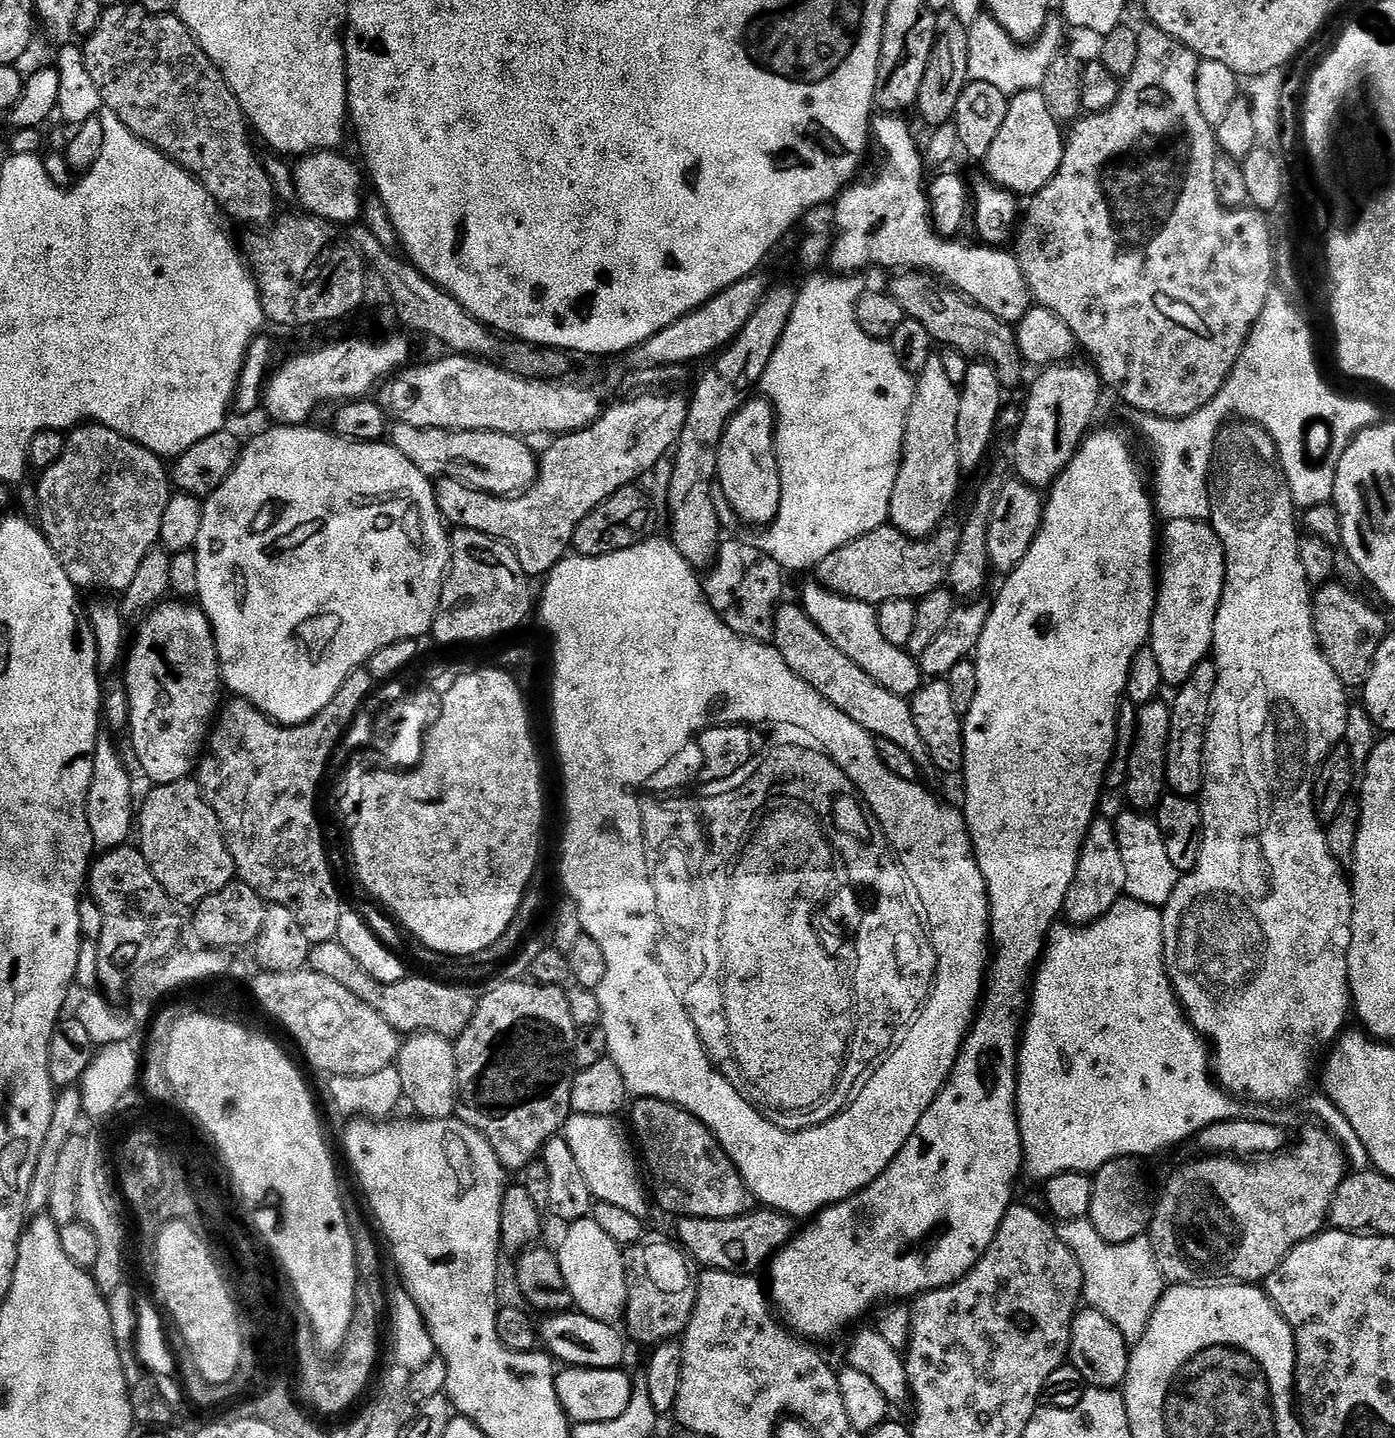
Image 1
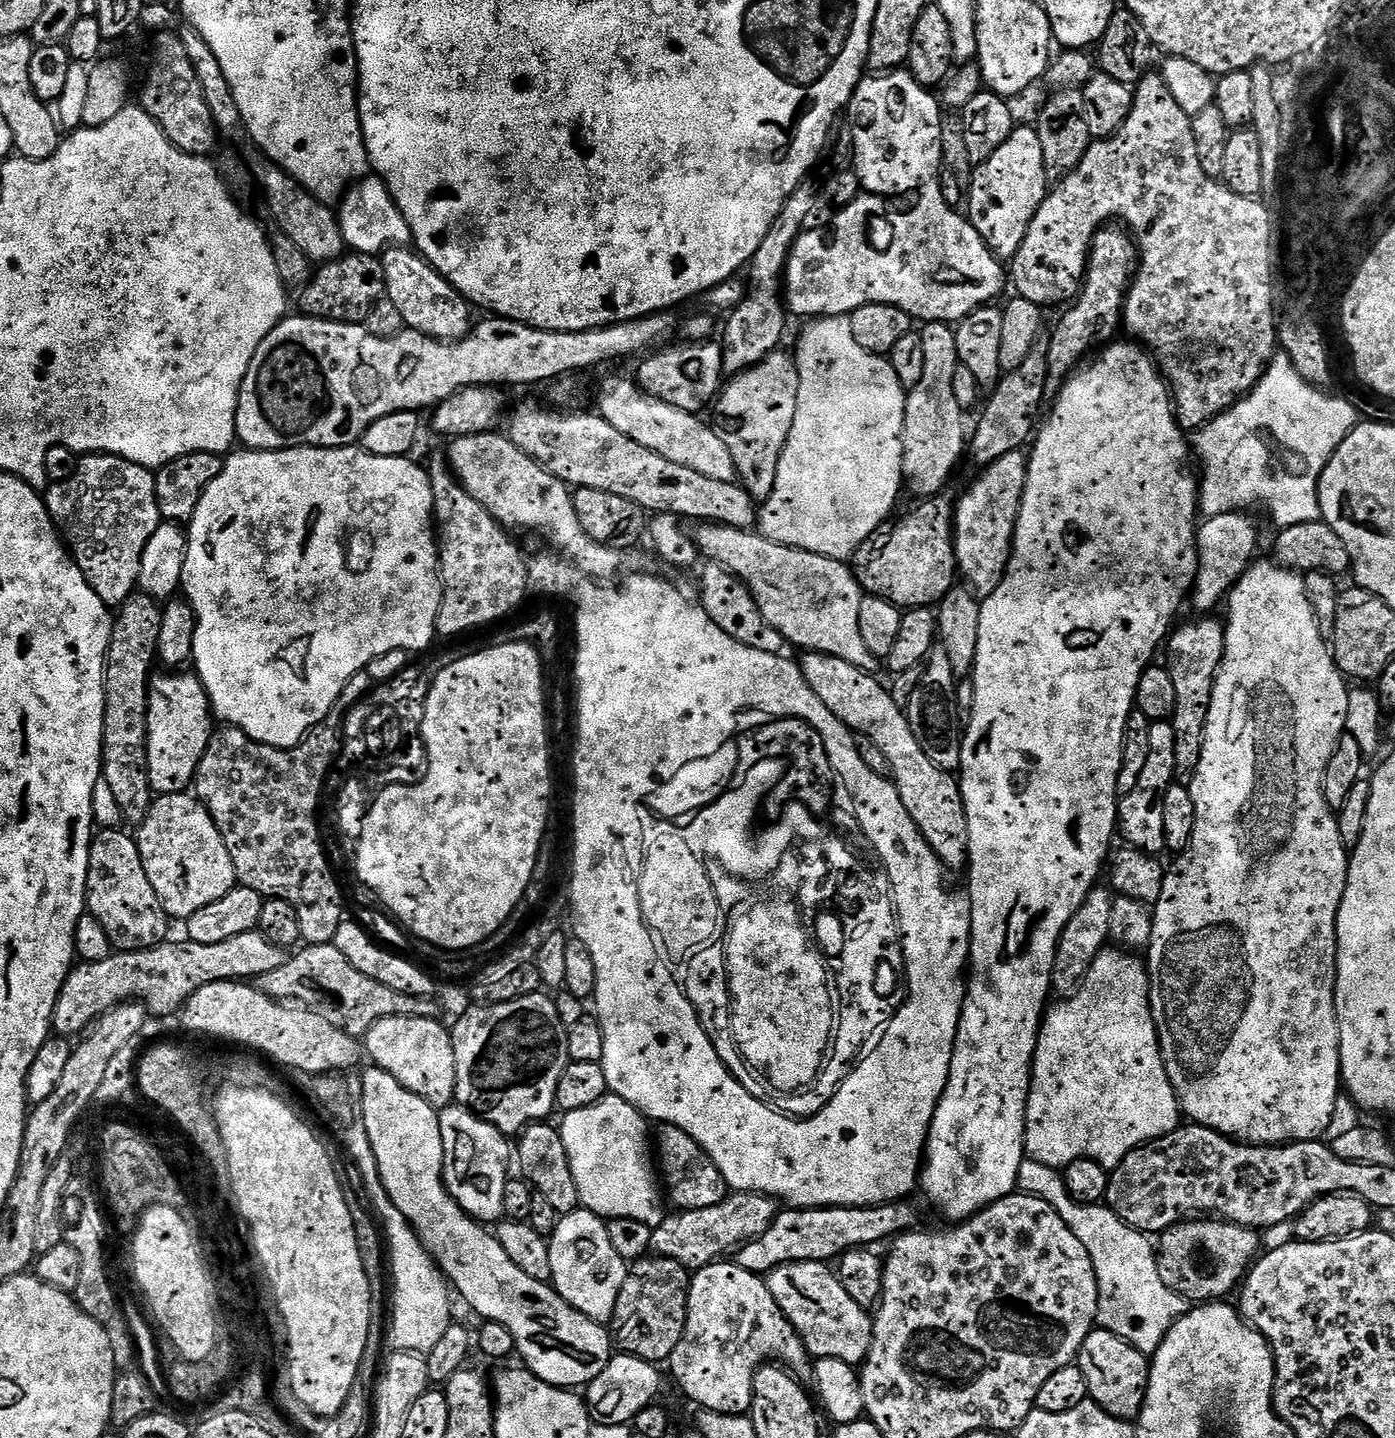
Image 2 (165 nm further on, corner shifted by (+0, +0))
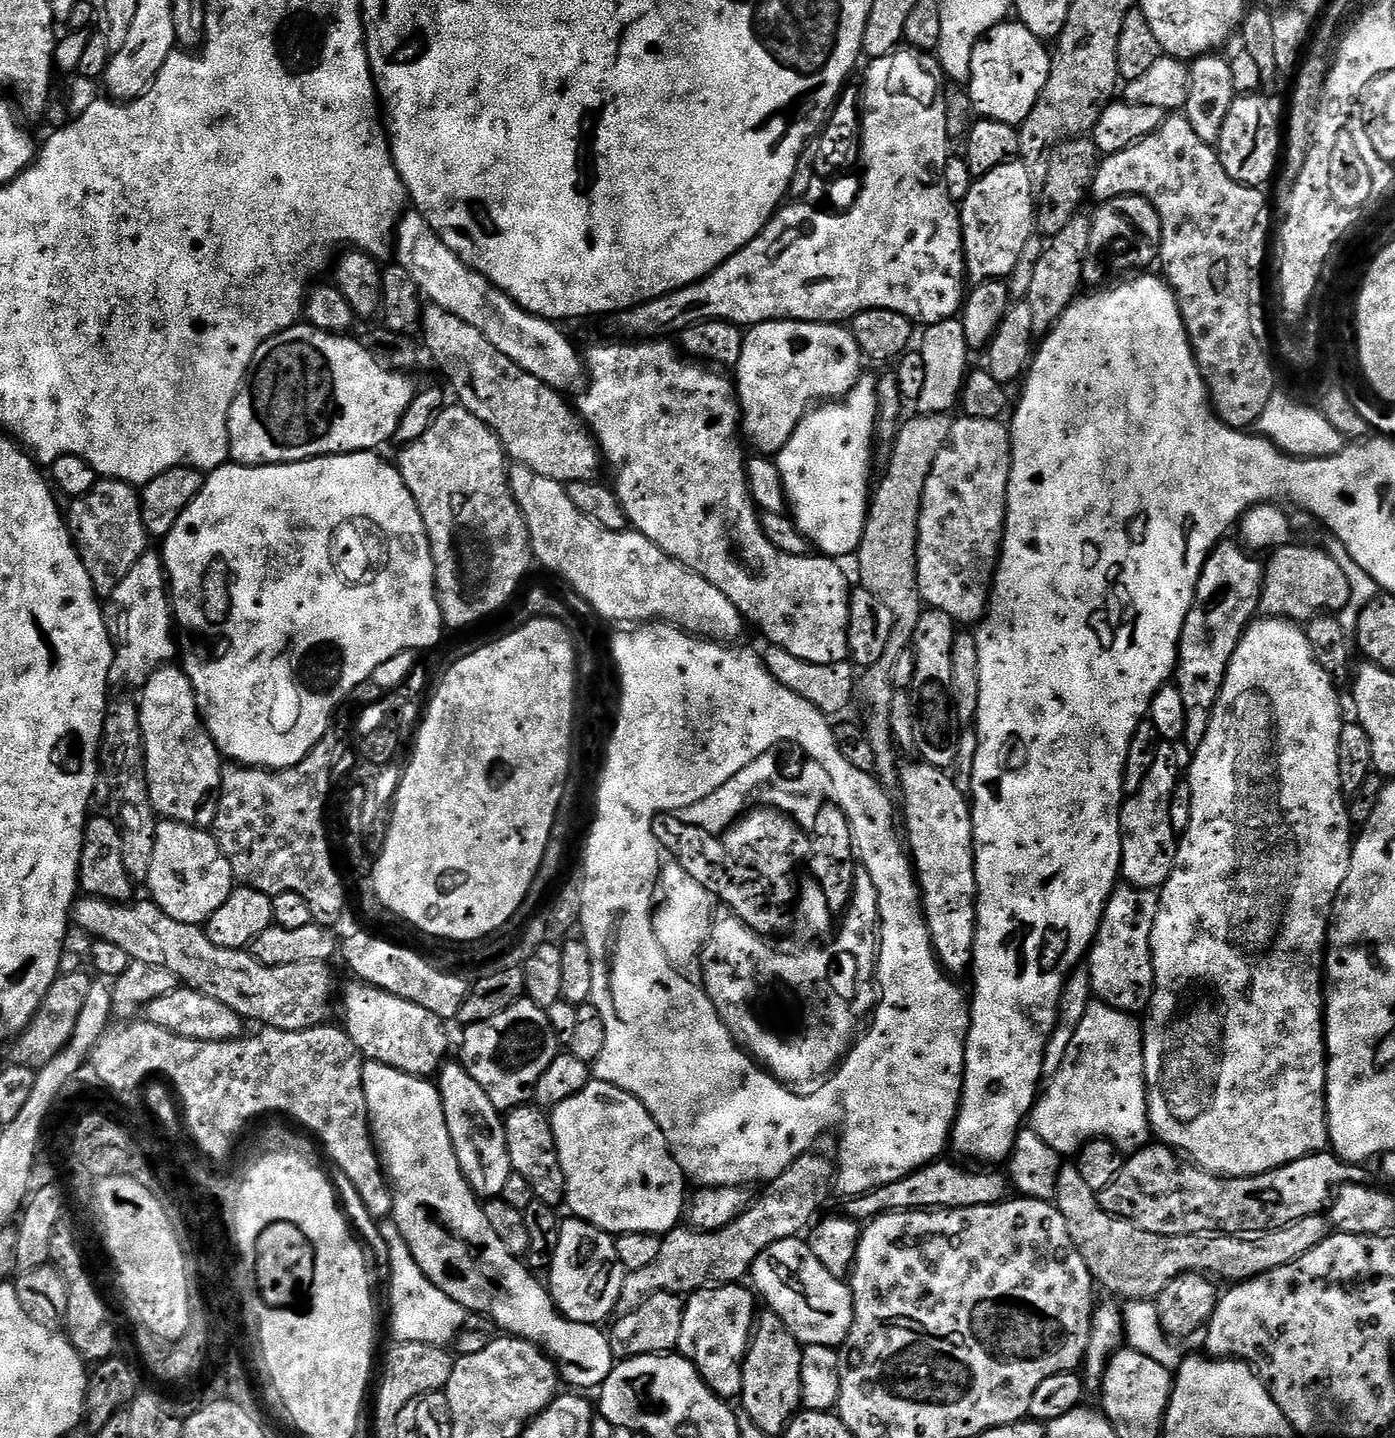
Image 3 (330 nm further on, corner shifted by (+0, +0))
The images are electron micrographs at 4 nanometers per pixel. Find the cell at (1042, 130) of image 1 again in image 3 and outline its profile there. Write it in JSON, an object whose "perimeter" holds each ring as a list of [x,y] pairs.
{"perimeter":[[[1019,159],[990,170],[990,174],[973,179],[970,194],[959,201],[960,233],[964,239],[964,267],[973,285],[1001,280],[1012,275],[1022,250],[1033,243],[1036,227],[1038,192],[1032,189],[1033,169]]]}

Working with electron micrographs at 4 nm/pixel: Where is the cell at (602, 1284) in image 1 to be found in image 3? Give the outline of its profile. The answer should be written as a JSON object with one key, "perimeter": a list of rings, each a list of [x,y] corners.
{"perimeter":[[[593,1079],[578,1094],[554,1108],[550,1119],[558,1146],[559,1164],[566,1176],[565,1203],[582,1220],[565,1219],[561,1223],[558,1246],[552,1255],[552,1267],[547,1273],[546,1284],[552,1301],[567,1320],[600,1326],[608,1315],[616,1312],[626,1275],[622,1262],[618,1262],[618,1250],[612,1236],[622,1233],[663,1236],[677,1227],[686,1210],[686,1174],[673,1159],[665,1132],[654,1122],[644,1104],[620,1087]]]}

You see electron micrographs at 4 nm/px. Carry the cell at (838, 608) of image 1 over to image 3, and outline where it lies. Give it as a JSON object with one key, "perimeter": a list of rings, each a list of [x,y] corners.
{"perimeter":[[[648,338],[643,342],[624,342],[628,344],[596,344],[586,354],[586,380],[588,376],[588,389],[580,396],[580,401],[575,401],[574,407],[581,420],[600,450],[600,455],[612,467],[616,475],[614,491],[622,504],[622,510],[626,510],[626,518],[629,525],[635,531],[641,532],[650,542],[654,542],[664,551],[667,556],[689,568],[691,572],[697,572],[702,578],[706,578],[734,606],[738,606],[740,615],[744,617],[749,625],[757,624],[760,632],[765,636],[769,645],[776,645],[782,650],[789,651],[795,658],[800,658],[810,663],[842,663],[849,659],[848,655],[848,597],[850,595],[850,583],[844,577],[844,572],[839,568],[835,559],[823,554],[809,554],[807,556],[791,556],[778,546],[774,546],[766,538],[766,534],[760,525],[760,512],[752,501],[752,491],[748,485],[748,466],[746,463],[746,452],[740,449],[741,441],[738,433],[741,431],[740,401],[736,398],[736,385],[731,379],[728,380],[723,371],[713,370],[700,362],[689,362],[682,358],[681,353],[675,347],[664,344],[663,339]]]}

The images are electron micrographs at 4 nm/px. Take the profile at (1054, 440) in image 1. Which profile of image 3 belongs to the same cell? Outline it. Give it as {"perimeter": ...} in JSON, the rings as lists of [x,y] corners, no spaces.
{"perimeter":[[[1119,196],[1103,201],[1097,208],[1100,209],[1090,216],[1092,230],[1084,263],[1085,285],[1104,286],[1109,283],[1107,280],[1111,276],[1123,277],[1137,270],[1148,270],[1151,264],[1159,261],[1160,243],[1164,240],[1162,222],[1158,210],[1145,196]]]}

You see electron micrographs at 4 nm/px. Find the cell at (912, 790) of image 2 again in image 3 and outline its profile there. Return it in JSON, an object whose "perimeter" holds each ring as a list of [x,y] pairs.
{"perimeter":[[[905,763],[900,769],[899,791],[904,792],[902,828],[906,833],[906,848],[914,865],[924,920],[928,923],[932,948],[940,967],[949,974],[967,973],[972,967],[972,947],[976,937],[976,849],[972,846],[972,805],[965,789],[963,792],[945,769],[915,763]]]}

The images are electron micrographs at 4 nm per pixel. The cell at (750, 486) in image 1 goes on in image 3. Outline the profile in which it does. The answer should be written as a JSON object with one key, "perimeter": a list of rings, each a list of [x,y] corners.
{"perimeter":[[[771,320],[751,325],[744,332],[742,354],[734,369],[743,439],[748,439],[757,453],[775,457],[813,405],[847,397],[862,375],[860,364],[858,342],[840,324]]]}

